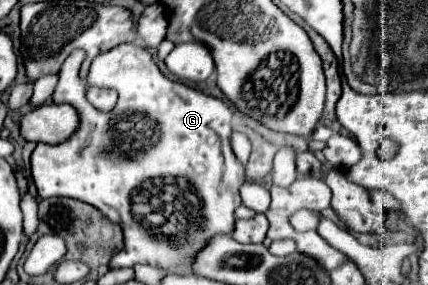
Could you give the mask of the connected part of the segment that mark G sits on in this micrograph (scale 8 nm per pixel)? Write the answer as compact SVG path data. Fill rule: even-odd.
M123 43L123 45L119 45L119 47L115 47L115 49L107 51L107 53L97 55L97 57L93 59L93 63L91 63L91 71L89 71L89 77L87 77L87 79L81 79L81 77L79 77L79 67L81 67L81 61L77 61L77 51L73 51L73 53L65 59L65 63L61 65L59 81L57 81L57 87L55 87L55 93L53 93L53 103L69 103L69 105L73 105L73 107L79 111L81 125L79 125L77 133L73 133L73 135L69 137L69 141L65 141L65 143L61 143L61 145L37 143L37 147L35 147L33 153L31 153L31 177L33 177L33 183L35 183L35 187L37 187L39 199L49 199L49 197L71 197L71 199L81 199L81 201L91 203L93 207L97 207L107 219L119 223L119 225L123 227L123 233L125 233L125 249L111 257L111 261L109 261L109 267L111 267L111 269L135 267L135 265L139 265L139 263L149 263L149 265L163 267L163 269L171 269L173 265L185 265L185 263L189 263L189 259L193 257L193 253L197 253L197 251L201 249L201 245L205 245L205 241L207 241L209 237L213 237L213 235L217 235L217 233L233 233L233 213L235 213L235 209L241 205L239 187L245 183L245 169L243 169L243 165L237 161L237 157L235 157L235 153L231 151L231 145L229 145L231 117L233 117L233 111L231 111L229 103L223 101L223 99L205 95L205 93L201 93L201 91L197 91L197 89L193 89L193 87L187 87L187 85L179 83L179 81L171 81L169 77L165 77L165 75L159 71L159 67L155 65L151 53L149 53L145 47L131 45L131 43ZM87 85L97 85L97 87L111 87L111 89L115 89L115 91L119 93L119 101L117 101L115 109L113 109L111 113L101 113L101 111L97 111L97 109L87 101L87 97L85 97ZM155 125L157 125L157 145L153 145L153 149L141 149L141 147L147 143L147 137L155 137ZM129 135L131 135L131 151L135 151L135 153L129 153L129 151L123 149L123 141L125 141L125 137L129 139ZM199 211L201 211L201 225L197 225L197 229L189 229L189 233L185 233L187 227L189 227L191 223L197 223ZM133 217L135 217L145 229L149 229L153 235L165 235L165 237L169 237L169 241L177 241L177 239L181 239L181 237L183 237L183 239L177 241L177 245L169 245L169 241L165 241L165 237L153 237L151 233L145 233L145 229L141 229L141 225L137 225L137 221L133 221Z

